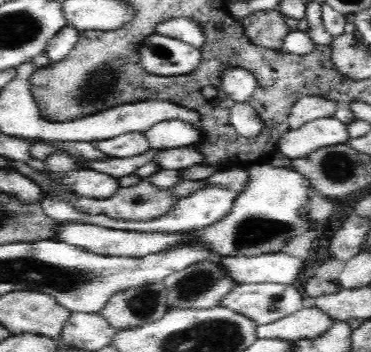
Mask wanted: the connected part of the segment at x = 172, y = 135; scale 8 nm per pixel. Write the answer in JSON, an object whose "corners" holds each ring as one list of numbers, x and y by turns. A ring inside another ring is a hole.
{"corners":[[164,120,143,132,151,148,158,150,192,146,202,140,202,133,193,124,181,120]]}

